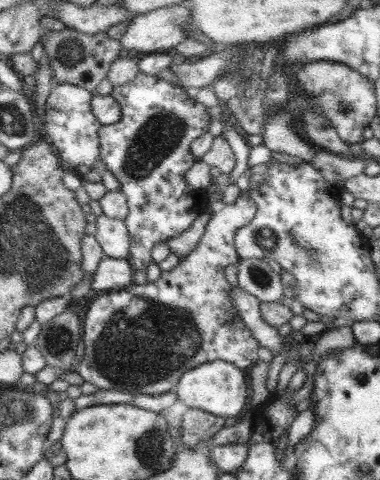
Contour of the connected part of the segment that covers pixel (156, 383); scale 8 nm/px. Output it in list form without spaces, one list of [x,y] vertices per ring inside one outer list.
[[[238,196],[233,203],[218,206],[205,226],[205,232],[199,244],[193,248],[193,251],[189,252],[189,255],[185,256],[185,259],[180,260],[176,267],[173,267],[170,271],[161,272],[159,279],[154,282],[149,281],[145,284],[137,284],[134,282],[129,285],[129,287],[120,290],[112,290],[110,293],[107,292],[100,297],[96,297],[89,306],[89,310],[83,321],[82,341],[85,343],[83,359],[73,364],[73,371],[79,373],[87,383],[93,383],[99,390],[109,389],[111,391],[123,391],[123,393],[159,395],[159,393],[167,393],[167,391],[170,390],[174,391],[177,380],[181,378],[181,375],[183,375],[185,371],[205,362],[223,360],[233,363],[235,367],[239,367],[239,369],[243,370],[248,370],[255,364],[258,361],[257,351],[259,351],[260,345],[257,343],[257,339],[251,335],[249,328],[245,327],[245,323],[243,323],[241,316],[237,313],[235,306],[233,306],[233,302],[231,302],[230,291],[232,286],[225,278],[225,267],[237,263],[240,260],[239,254],[235,249],[234,238],[240,227],[245,227],[248,223],[251,223],[251,220],[255,217],[256,211],[257,204],[255,204],[250,197]]]

